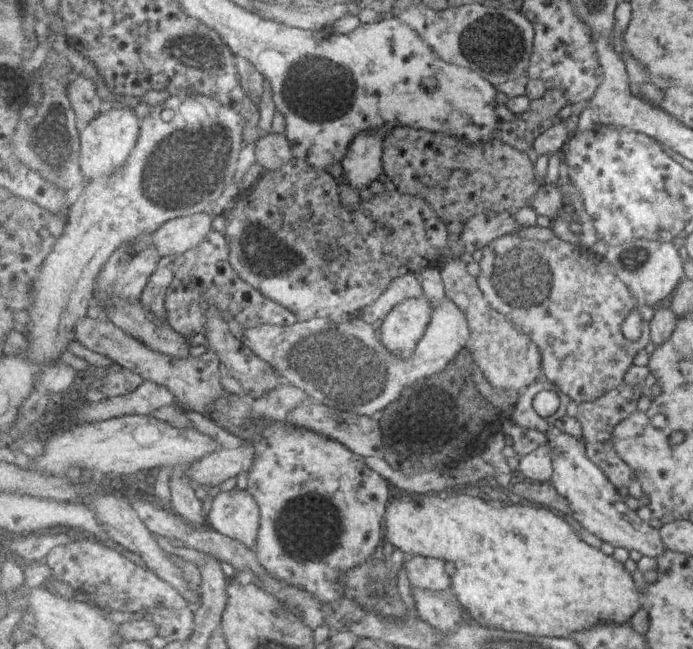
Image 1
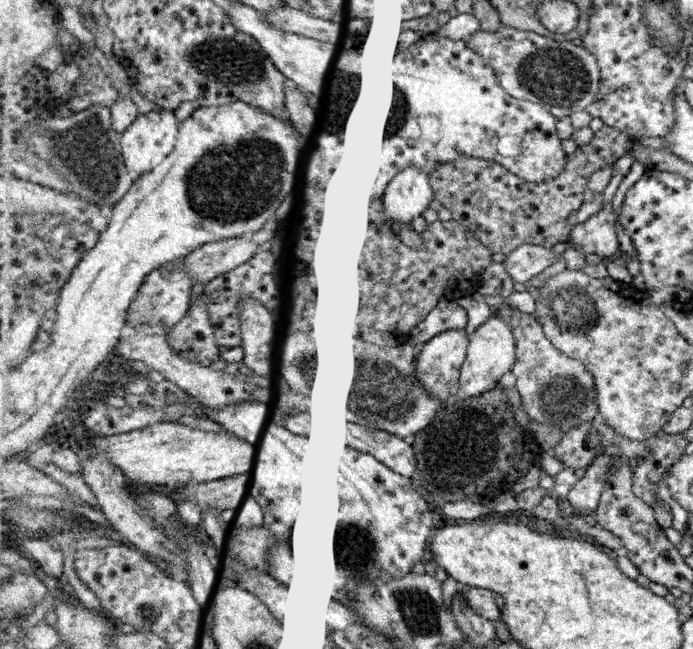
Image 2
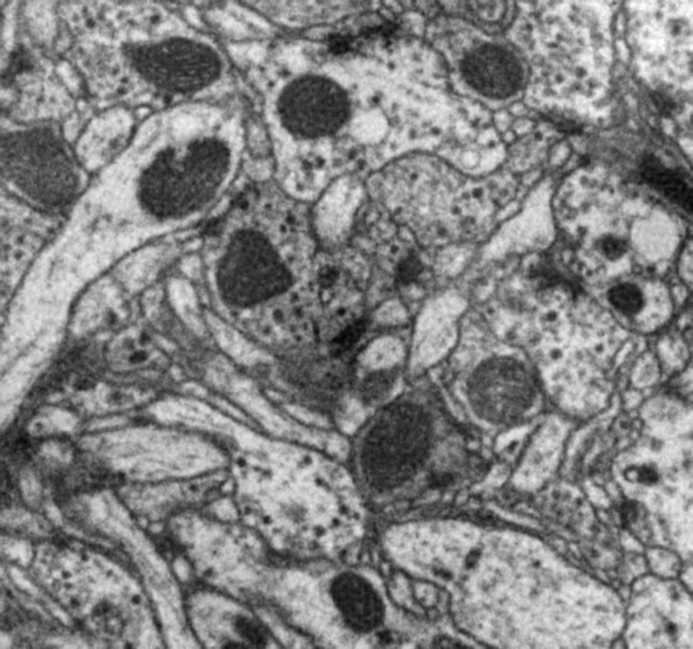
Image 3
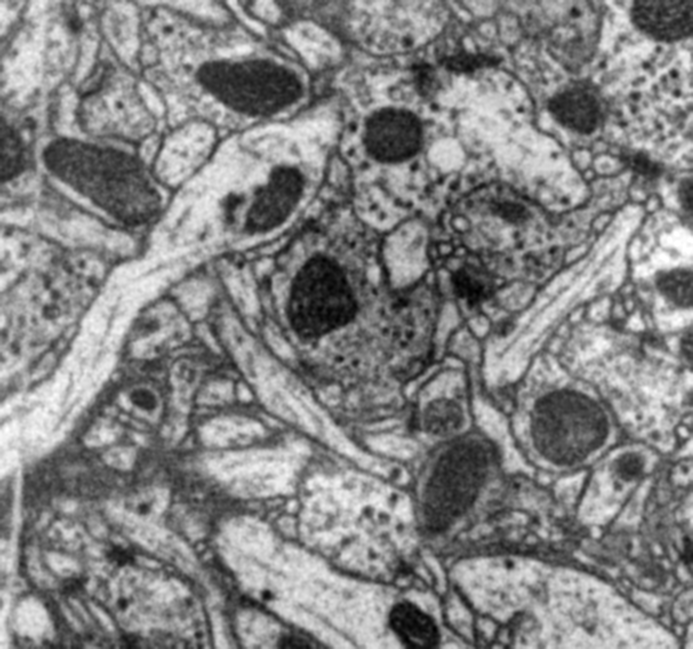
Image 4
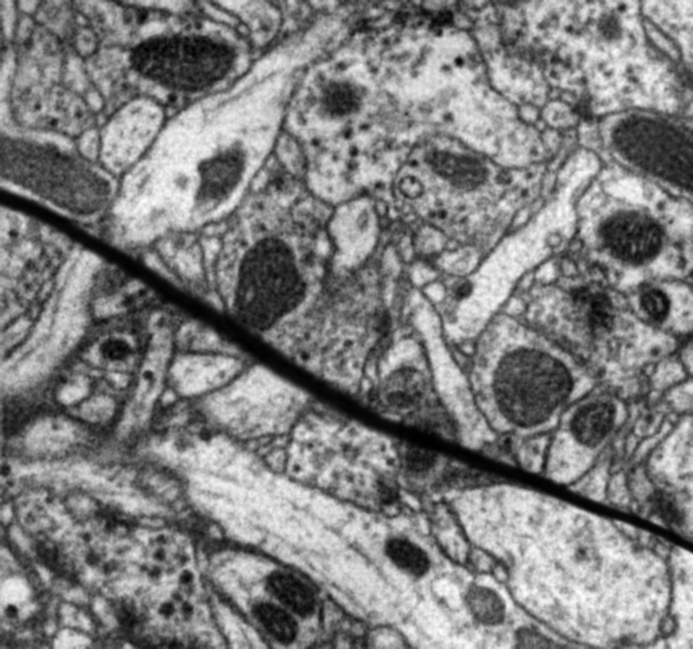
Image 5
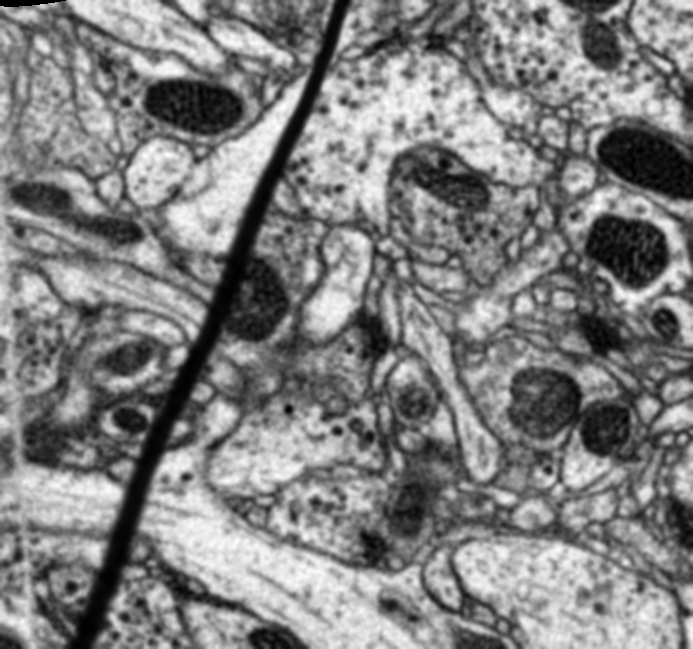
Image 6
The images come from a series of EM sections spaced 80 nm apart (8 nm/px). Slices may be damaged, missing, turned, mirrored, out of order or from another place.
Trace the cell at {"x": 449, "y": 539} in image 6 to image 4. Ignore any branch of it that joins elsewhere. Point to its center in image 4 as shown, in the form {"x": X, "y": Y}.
{"x": 460, "y": 615}

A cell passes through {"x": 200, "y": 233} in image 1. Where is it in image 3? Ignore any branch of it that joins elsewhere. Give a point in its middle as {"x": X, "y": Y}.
{"x": 137, "y": 272}

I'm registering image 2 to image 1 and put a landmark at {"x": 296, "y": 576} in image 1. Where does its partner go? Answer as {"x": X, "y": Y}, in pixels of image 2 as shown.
{"x": 337, "y": 597}

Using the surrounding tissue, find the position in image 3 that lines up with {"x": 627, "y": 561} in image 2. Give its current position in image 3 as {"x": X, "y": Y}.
{"x": 565, "y": 549}

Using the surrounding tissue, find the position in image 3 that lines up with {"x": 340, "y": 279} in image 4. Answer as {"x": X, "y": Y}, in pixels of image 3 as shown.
{"x": 267, "y": 253}

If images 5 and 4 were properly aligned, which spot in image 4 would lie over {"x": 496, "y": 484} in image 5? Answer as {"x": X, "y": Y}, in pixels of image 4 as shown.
{"x": 510, "y": 554}

